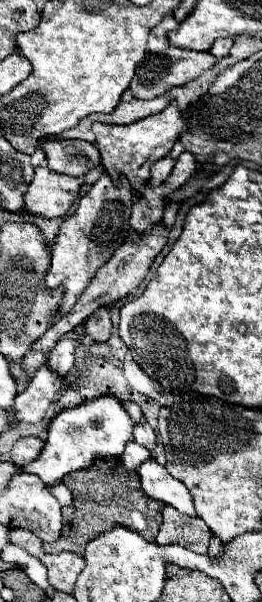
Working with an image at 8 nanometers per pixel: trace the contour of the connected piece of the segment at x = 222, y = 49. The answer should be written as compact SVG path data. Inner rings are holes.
M227 38L227 40L217 40L217 42L213 44L213 48L209 50L209 54L217 56L217 60L221 60L223 56L227 56L227 54L229 54L229 50L231 50L233 42L235 42L235 38Z

